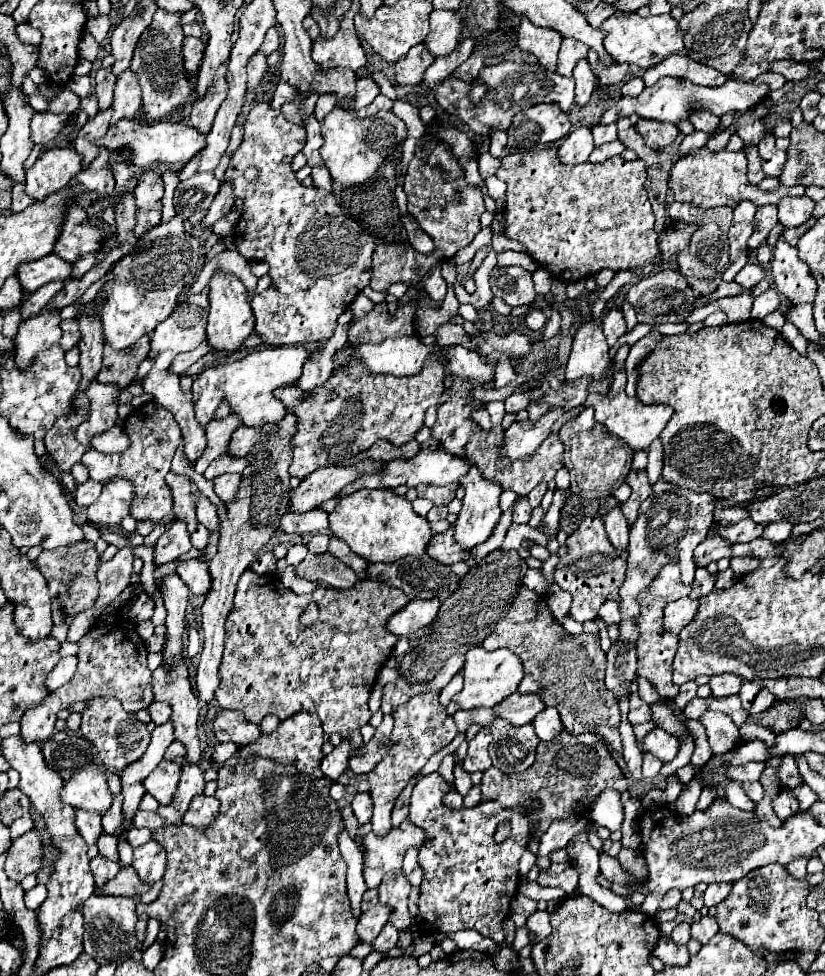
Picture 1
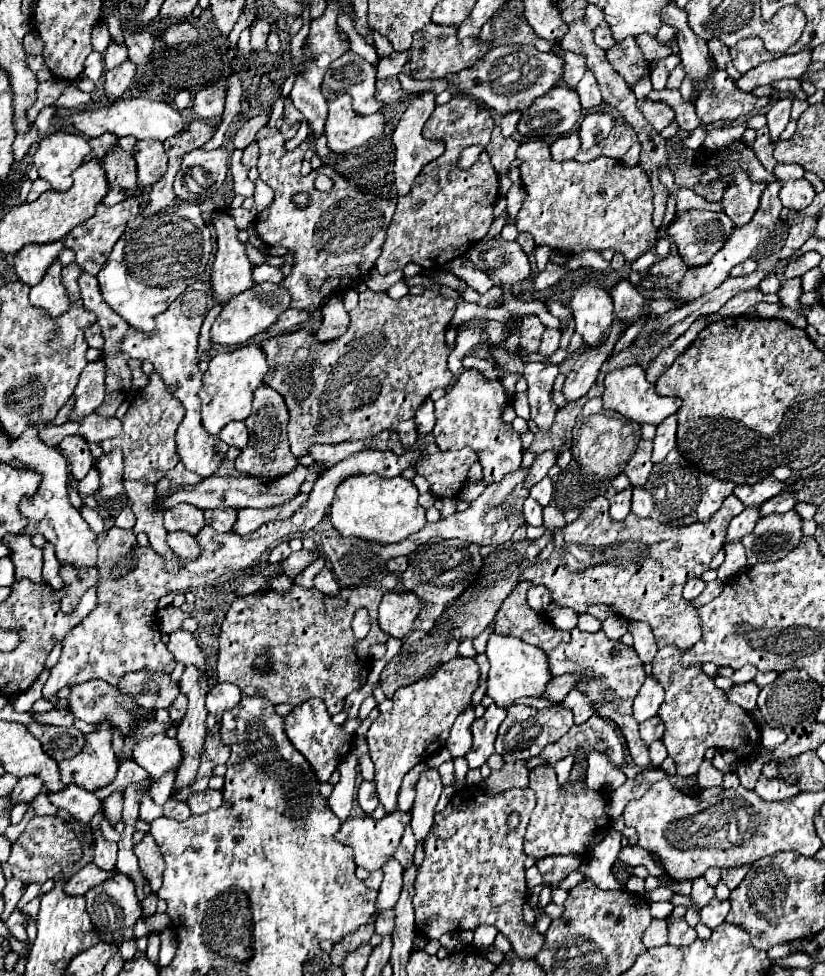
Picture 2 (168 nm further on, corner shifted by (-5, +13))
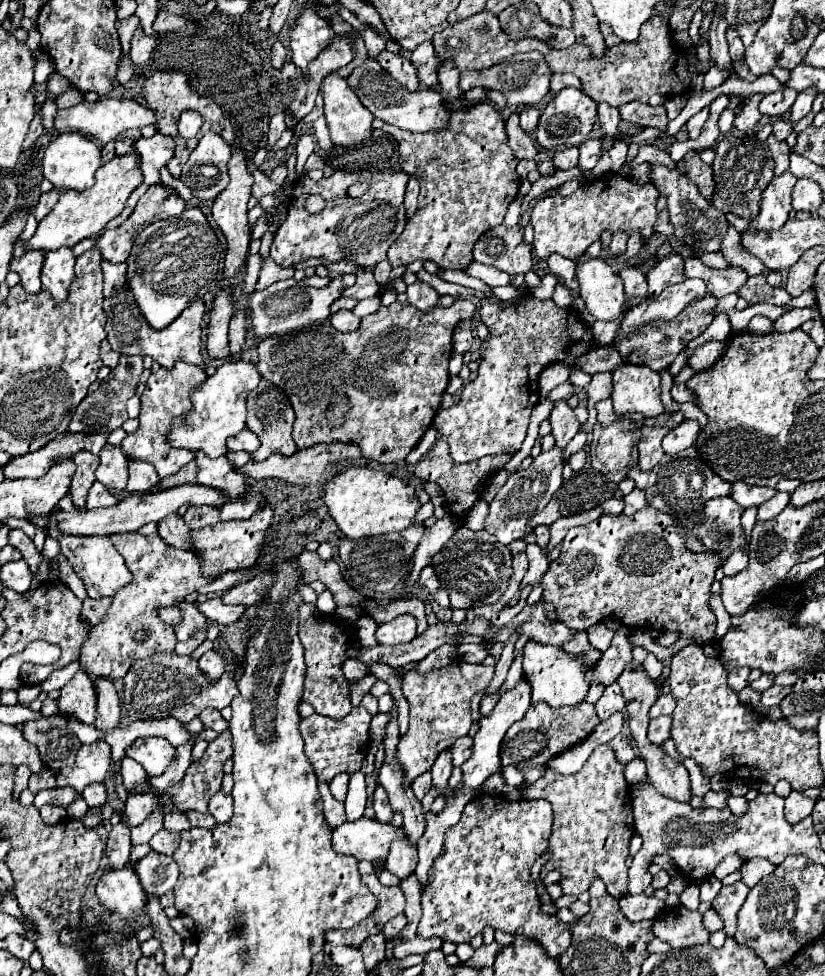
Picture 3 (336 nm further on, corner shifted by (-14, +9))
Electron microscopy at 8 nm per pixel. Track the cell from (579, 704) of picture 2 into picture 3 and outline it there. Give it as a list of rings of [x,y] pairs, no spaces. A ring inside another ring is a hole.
[[[612,683],[606,687],[604,695],[600,697],[600,701],[596,703],[596,713],[598,717],[604,721],[608,719],[612,713],[618,713],[626,707],[626,701],[624,701],[624,695],[622,695],[622,689],[618,683]]]

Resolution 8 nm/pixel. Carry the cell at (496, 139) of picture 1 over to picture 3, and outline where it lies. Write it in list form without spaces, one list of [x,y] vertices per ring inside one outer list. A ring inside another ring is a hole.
[[[524,107],[522,113],[520,113],[520,127],[526,133],[532,133],[538,125],[538,119],[540,119],[540,109],[538,107]]]

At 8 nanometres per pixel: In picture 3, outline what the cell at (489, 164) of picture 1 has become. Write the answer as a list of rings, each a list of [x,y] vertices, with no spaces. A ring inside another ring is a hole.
[[[518,111],[510,113],[506,121],[506,133],[508,133],[508,145],[514,149],[514,155],[518,159],[534,159],[538,153],[538,147],[534,145],[532,137],[520,129],[520,119]]]

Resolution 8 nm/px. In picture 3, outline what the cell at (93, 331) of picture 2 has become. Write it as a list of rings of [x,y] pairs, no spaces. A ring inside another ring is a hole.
[[[104,341],[104,343],[102,343],[100,355],[102,355],[104,365],[106,365],[106,367],[110,367],[110,369],[114,369],[114,367],[118,365],[118,361],[120,361],[120,355],[118,355],[116,351],[112,351],[112,347],[110,347],[110,343],[108,343],[108,341]]]

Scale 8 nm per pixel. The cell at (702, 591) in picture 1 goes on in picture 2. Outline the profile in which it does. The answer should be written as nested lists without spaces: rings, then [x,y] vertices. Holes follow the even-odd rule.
[[[700,577],[691,578],[685,584],[682,595],[686,600],[691,601],[693,597],[697,597],[697,595],[701,594],[705,589],[705,585],[707,585],[707,583]]]

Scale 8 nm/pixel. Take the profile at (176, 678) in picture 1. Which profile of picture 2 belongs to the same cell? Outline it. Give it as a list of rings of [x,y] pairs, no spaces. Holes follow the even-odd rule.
[[[183,629],[173,631],[169,635],[167,649],[173,653],[175,663],[183,663],[185,667],[195,667],[199,673],[205,673],[205,669],[207,669],[205,653],[199,649],[193,633],[183,631]]]

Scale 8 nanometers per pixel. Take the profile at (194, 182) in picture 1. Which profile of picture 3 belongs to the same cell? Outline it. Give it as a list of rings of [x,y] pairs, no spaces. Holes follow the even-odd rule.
[[[208,131],[198,141],[190,159],[182,167],[180,179],[194,191],[194,197],[214,201],[228,185],[228,159],[232,147],[216,133]]]

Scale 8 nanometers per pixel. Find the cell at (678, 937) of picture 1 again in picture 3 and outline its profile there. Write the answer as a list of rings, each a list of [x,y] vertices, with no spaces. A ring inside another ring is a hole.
[[[708,909],[708,911],[704,913],[704,925],[706,925],[706,929],[710,929],[712,933],[718,931],[718,929],[724,929],[724,921],[720,919],[720,915],[718,915],[714,909]]]

